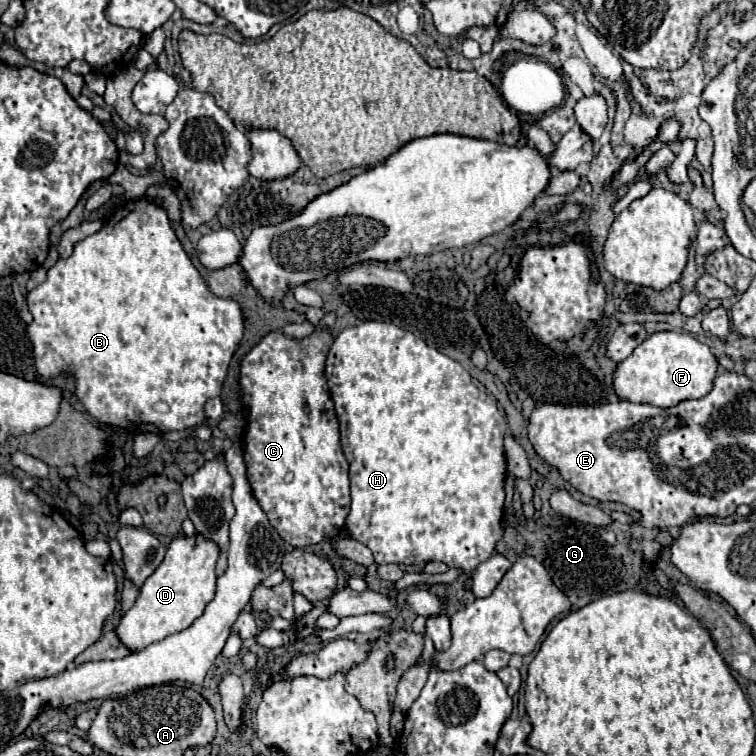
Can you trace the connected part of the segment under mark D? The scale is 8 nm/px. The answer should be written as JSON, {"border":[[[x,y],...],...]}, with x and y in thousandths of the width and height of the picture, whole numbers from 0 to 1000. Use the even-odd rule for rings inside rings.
{"border":[[[259,704],[257,709],[230,712],[220,728],[220,738],[190,770],[183,794],[153,828],[153,839],[159,841],[159,847],[175,862],[180,862],[201,849],[217,847],[222,839],[246,833],[270,810],[270,802],[280,794],[280,786],[286,783],[283,754],[288,735],[291,722],[283,714],[270,712],[265,704]]]}

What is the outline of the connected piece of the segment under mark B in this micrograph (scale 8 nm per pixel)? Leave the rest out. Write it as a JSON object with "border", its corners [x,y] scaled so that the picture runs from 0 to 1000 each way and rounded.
{"border":[[[185,262],[177,267],[177,275],[167,283],[167,286],[156,286],[151,283],[138,299],[135,304],[130,304],[127,310],[106,317],[98,325],[95,339],[90,341],[79,341],[66,357],[63,357],[63,368],[61,373],[56,373],[53,378],[48,378],[42,386],[37,386],[37,407],[45,418],[45,426],[34,434],[37,447],[45,458],[45,481],[50,495],[56,495],[58,500],[71,500],[74,495],[93,489],[101,497],[101,524],[106,526],[106,532],[111,534],[111,540],[135,561],[146,561],[146,563],[159,563],[159,566],[172,566],[175,571],[204,571],[204,574],[220,574],[228,569],[246,569],[254,566],[259,561],[267,561],[272,556],[270,550],[270,534],[278,526],[286,526],[291,521],[294,505],[299,500],[299,489],[302,481],[307,476],[307,468],[323,442],[323,423],[320,423],[320,410],[315,405],[315,399],[310,397],[296,397],[283,392],[270,368],[265,365],[265,360],[257,354],[254,344],[249,341],[249,336],[243,333],[241,323],[235,320],[222,283],[214,272]]]}

